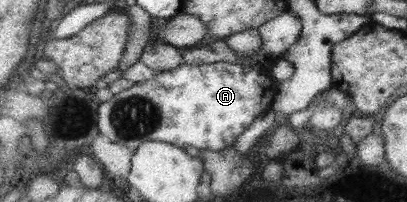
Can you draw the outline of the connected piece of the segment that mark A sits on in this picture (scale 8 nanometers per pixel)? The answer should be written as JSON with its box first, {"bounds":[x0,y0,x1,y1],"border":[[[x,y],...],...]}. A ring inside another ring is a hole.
{"bounds":[95,61,277,151],"border":[[[223,61],[198,65],[182,62],[101,102],[95,126],[111,142],[132,151],[147,141],[218,151],[231,147],[259,115],[267,112],[276,94],[277,82],[264,69]]]}

